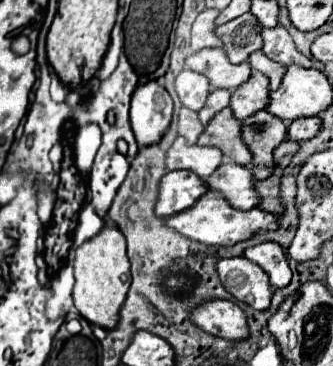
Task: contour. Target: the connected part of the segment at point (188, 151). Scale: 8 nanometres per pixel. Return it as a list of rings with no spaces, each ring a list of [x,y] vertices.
[[[176,139],[166,153],[166,169],[188,169],[200,179],[206,179],[222,163],[222,153],[216,147],[188,145],[184,139]]]

